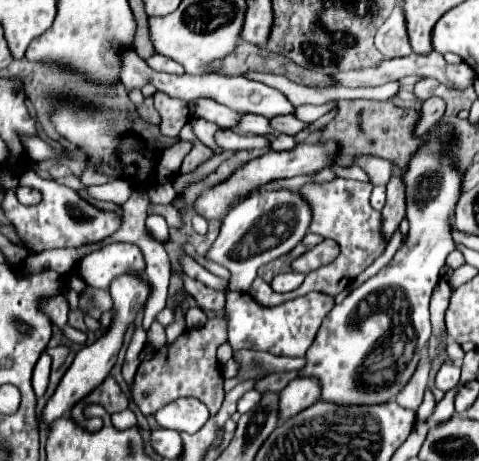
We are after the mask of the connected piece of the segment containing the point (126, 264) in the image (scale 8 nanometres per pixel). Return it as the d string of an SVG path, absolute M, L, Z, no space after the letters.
M110 242L80 262L84 282L102 290L108 290L114 278L128 272L142 272L144 268L146 262L142 250L130 242Z

